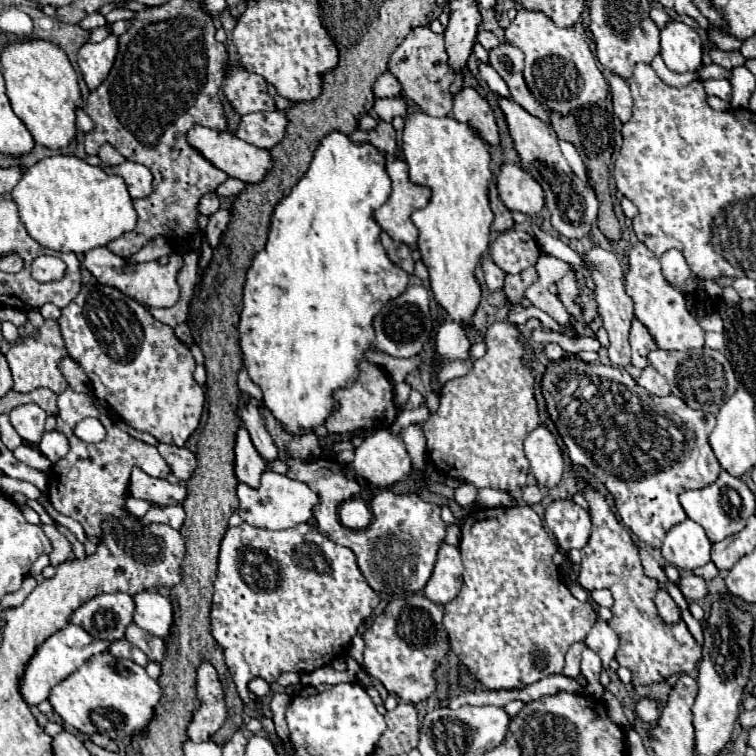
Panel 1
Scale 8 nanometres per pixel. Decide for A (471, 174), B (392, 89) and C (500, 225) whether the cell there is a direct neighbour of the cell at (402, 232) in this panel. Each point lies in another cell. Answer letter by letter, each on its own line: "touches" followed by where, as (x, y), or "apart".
A: touches (416, 208)
B: apart
C: apart

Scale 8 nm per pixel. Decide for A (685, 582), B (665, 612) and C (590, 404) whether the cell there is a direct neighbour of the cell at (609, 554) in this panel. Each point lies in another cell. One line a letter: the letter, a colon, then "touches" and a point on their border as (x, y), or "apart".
A: apart
B: touches (658, 612)
C: touches (624, 524)

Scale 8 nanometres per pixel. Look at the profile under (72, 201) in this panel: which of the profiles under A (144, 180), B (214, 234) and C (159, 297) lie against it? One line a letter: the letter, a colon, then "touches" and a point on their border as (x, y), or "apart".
A: touches (121, 178)
B: apart
C: touches (92, 248)

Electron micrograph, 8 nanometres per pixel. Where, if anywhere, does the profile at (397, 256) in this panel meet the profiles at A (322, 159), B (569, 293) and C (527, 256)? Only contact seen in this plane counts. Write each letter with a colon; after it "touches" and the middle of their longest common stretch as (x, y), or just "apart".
A: touches (391, 259)
B: apart
C: apart

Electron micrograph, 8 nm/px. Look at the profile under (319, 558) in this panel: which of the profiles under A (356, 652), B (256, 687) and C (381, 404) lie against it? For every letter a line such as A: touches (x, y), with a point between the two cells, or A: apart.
A: touches (353, 636)
B: touches (254, 678)
C: apart

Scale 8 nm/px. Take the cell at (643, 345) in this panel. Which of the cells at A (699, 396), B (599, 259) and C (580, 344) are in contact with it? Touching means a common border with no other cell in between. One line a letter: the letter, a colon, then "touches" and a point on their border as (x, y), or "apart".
A: touches (648, 354)
B: touches (628, 341)
C: apart

